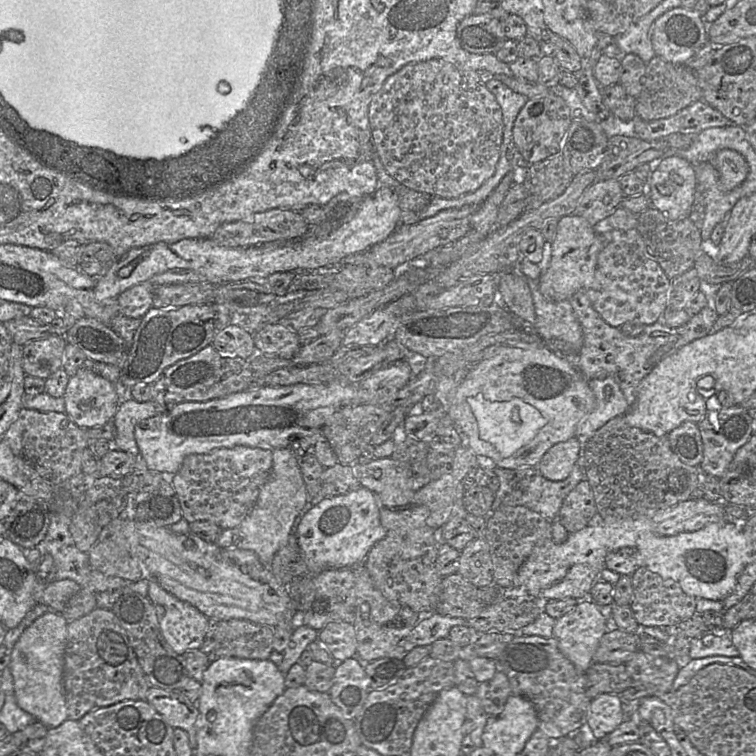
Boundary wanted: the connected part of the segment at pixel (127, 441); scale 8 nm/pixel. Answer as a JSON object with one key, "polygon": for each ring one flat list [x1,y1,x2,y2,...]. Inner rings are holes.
{"polygon":[[128,395,121,401,112,419,116,427,116,436,113,440,112,449,140,457,140,451,134,436,135,426,139,422,159,413,160,407,154,401,137,402]]}

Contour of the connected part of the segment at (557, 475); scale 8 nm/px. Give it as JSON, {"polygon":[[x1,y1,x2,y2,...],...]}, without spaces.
{"polygon":[[574,436,552,446,541,458,536,470,546,479,562,481,568,478,579,457,579,441]]}

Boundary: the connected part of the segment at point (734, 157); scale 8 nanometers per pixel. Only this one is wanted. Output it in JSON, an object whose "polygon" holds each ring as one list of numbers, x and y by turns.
{"polygon":[[721,149,714,157,714,165,719,172,720,186,725,191,738,187,747,177,749,166,737,151]]}

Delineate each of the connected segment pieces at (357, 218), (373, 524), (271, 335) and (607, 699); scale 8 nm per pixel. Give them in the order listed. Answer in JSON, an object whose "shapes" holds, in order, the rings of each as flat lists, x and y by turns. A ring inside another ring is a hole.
{"shapes":[[[381,185,374,193,363,197,357,213,350,221,325,238,304,235,287,242,235,248,221,246,210,238,184,239,172,244,157,243,133,248,96,279,95,299,99,303,116,301,125,290,143,282,149,282,153,287,203,282,225,285,245,280,256,282,276,272,337,267,345,257,363,252,385,240,397,229,401,211,394,190]],[[365,487,343,495,325,497,315,504,302,518,297,528,297,539,307,570,286,585,288,594,295,605,293,628,302,625,302,603,305,581,326,570,354,568,363,563,371,548,385,536,380,523,380,502,377,496]],[[281,323,262,327,253,334,253,340,258,353,284,359,292,359,301,347,298,332]],[[599,694,590,703,586,725,594,740,603,740,623,721,623,701,618,694]]]}

